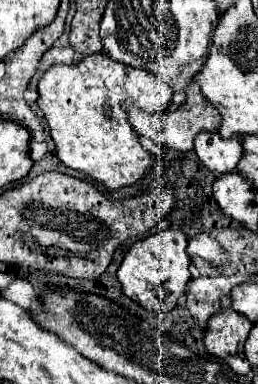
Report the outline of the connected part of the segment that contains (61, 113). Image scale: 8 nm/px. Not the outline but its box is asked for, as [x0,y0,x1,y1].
[38,53,172,189]

